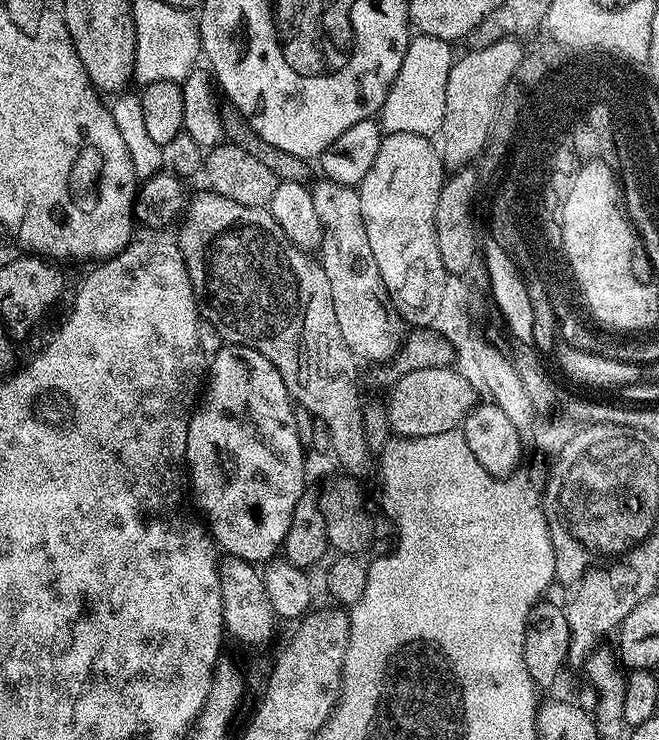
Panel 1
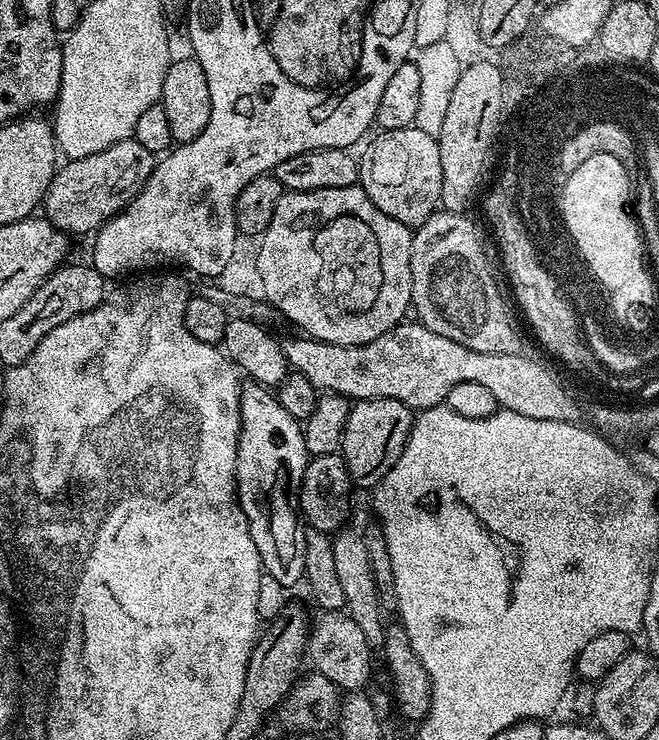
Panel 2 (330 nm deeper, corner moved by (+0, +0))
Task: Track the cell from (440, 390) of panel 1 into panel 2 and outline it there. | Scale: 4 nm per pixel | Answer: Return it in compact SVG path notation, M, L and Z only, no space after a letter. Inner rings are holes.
M394 398L358 400L349 407L339 455L344 457L348 478L353 485L361 484L368 490L375 489L381 478L394 466L394 462L398 462L408 441L413 419L413 409Z

